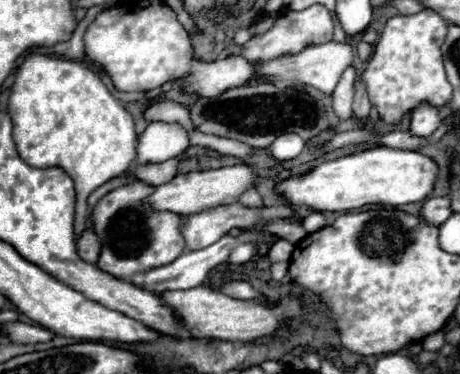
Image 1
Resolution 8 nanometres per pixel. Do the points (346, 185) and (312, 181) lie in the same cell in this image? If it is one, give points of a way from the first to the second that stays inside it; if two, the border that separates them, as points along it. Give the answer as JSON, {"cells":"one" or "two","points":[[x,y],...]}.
{"cells":"one","points":[[329,181]]}

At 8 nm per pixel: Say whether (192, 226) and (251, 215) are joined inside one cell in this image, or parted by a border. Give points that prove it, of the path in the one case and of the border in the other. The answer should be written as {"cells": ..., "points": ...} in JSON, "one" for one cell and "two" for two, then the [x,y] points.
{"cells":"one","points":[[226,212]]}

